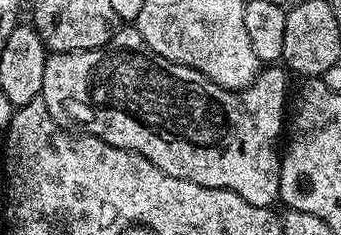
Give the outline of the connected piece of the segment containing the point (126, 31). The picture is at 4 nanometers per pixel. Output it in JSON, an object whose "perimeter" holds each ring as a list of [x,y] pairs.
{"perimeter":[[[122,27],[115,32],[113,39],[107,45],[99,49],[76,51],[75,53],[50,53],[44,67],[44,83],[40,99],[59,123],[65,122],[65,117],[67,117],[68,120],[75,121],[78,125],[86,125],[85,132],[89,136],[99,137],[112,147],[127,149],[130,153],[139,153],[141,157],[148,159],[156,167],[160,167],[160,171],[164,171],[168,175],[176,175],[176,179],[188,179],[192,183],[200,183],[204,187],[212,187],[213,189],[227,189],[244,199],[248,199],[248,203],[252,203],[252,207],[269,209],[275,204],[273,201],[279,200],[280,167],[282,166],[280,142],[283,140],[284,126],[288,121],[286,88],[290,85],[289,79],[291,80],[285,68],[266,67],[259,72],[257,79],[246,89],[237,91],[221,89],[215,81],[209,81],[200,71],[189,69],[187,65],[177,65],[168,59],[156,56],[148,47],[148,43],[144,43],[137,28]]]}

